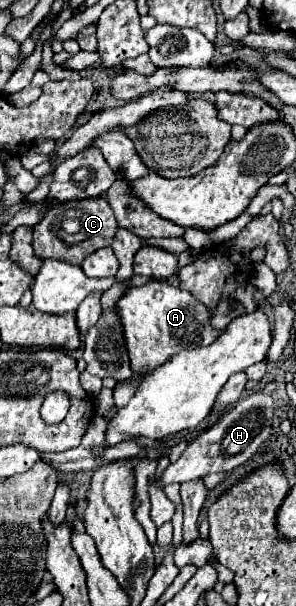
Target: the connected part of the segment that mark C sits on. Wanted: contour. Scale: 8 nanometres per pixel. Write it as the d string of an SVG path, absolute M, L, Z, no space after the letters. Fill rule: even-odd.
M96 197L96 199L82 199L82 201L66 201L48 209L42 221L34 225L34 243L32 243L34 253L42 261L56 259L56 261L80 265L84 257L88 257L96 249L112 245L116 227L118 223L106 199ZM68 223L72 223L72 229L68 229Z

